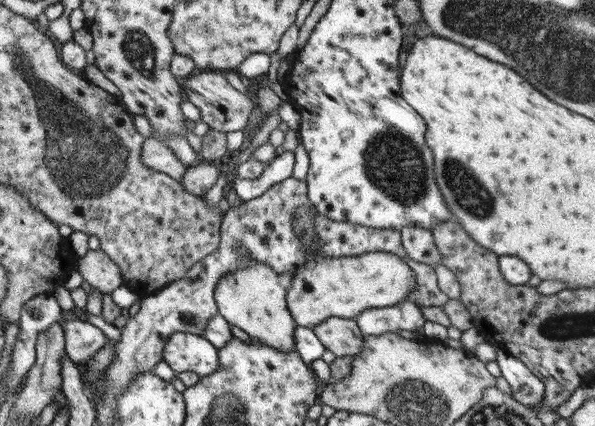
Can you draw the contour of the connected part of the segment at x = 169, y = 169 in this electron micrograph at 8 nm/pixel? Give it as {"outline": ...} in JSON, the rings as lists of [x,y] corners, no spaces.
{"outline":[[[153,136],[144,139],[140,160],[145,166],[166,174],[177,182],[183,181],[183,175],[191,167],[185,166],[169,147]]]}

